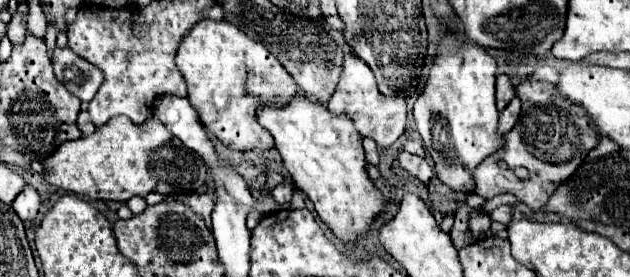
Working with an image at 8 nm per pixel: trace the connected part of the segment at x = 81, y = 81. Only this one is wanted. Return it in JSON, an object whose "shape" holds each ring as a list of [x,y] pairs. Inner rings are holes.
{"shape":[[[56,48],[54,50],[54,74],[56,78],[80,100],[90,102],[94,92],[102,86],[104,74],[70,48]]]}

